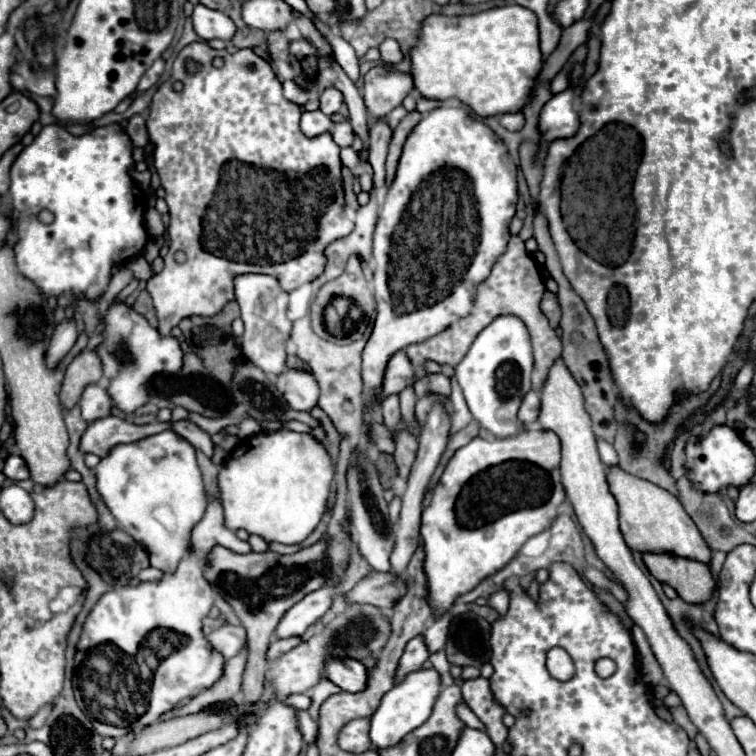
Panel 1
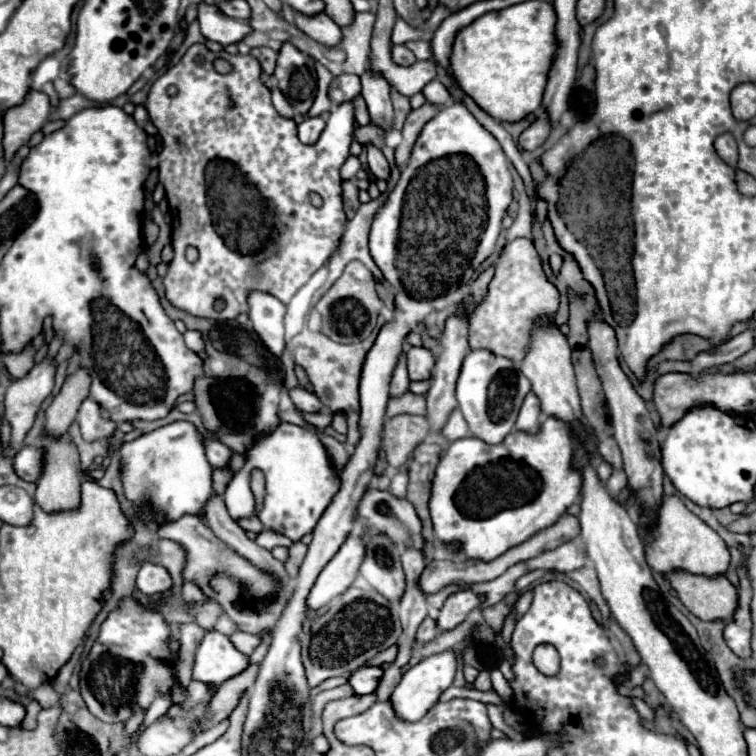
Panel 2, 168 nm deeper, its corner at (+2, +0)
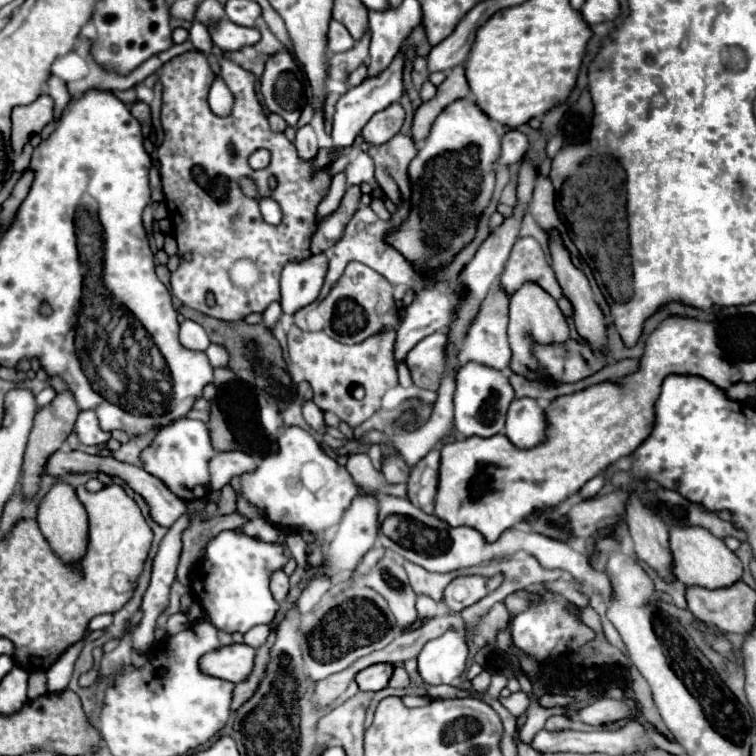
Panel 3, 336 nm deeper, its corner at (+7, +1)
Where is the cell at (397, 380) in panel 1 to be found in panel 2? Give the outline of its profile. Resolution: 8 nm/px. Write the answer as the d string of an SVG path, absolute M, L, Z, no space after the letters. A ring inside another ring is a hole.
M409 348L407 352L407 364L409 364L409 378L411 380L429 380L431 370L435 366L435 358L431 350L427 348Z

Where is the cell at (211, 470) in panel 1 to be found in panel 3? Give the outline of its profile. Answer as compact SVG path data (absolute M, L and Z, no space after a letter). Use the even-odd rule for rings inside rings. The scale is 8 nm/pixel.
M274 571L270 575L270 591L278 603L282 603L286 599L288 587L290 587L290 583L288 583L288 575L284 571Z

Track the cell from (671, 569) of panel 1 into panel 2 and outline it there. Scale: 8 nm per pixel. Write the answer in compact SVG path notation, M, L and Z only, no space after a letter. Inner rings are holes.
M671 572L665 574L665 578L677 590L679 600L697 618L723 622L733 620L733 614L739 608L739 594L725 576L707 578L689 572Z

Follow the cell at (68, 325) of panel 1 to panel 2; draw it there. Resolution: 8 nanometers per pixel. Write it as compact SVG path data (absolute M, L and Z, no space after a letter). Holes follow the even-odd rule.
M43 360L25 378L13 380L5 392L5 422L11 426L9 444L21 444L31 430L43 400L53 390L55 362Z

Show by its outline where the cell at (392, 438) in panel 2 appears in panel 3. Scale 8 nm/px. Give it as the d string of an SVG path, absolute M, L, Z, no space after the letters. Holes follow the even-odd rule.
M386 455L382 463L382 473L388 483L404 483L408 479L408 465L398 455Z

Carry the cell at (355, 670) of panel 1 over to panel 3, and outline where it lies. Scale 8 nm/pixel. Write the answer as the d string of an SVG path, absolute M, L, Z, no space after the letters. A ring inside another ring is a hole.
M388 663L370 665L356 675L356 683L358 683L360 691L380 691L380 689L388 687L388 679L390 679L392 671L394 671L394 667Z

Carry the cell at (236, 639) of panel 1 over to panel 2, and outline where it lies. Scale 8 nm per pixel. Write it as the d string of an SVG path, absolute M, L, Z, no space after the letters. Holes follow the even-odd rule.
M235 632L233 636L229 636L233 646L237 650L241 650L243 654L251 654L259 644L261 644L261 636L255 634L247 634L247 632Z

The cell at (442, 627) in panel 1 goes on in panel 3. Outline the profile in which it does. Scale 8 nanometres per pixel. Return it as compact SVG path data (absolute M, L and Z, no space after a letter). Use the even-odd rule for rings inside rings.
M456 577L444 591L442 601L452 613L460 613L462 609L474 605L482 597L486 597L486 581L484 577Z

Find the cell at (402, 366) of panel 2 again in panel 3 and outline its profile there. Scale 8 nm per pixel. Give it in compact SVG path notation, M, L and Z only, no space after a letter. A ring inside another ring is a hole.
M434 283L434 287L422 289L416 301L406 309L406 317L396 331L394 359L396 363L406 359L406 353L426 335L442 331L452 321L452 311L460 303L460 295L450 291L448 283Z

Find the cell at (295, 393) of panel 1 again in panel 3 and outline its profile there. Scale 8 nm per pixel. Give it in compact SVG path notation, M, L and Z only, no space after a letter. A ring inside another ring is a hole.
M306 401L306 403L302 405L302 413L304 413L306 423L308 423L314 431L320 431L320 433L326 431L324 417L322 417L322 409L318 409L318 405L314 405L314 401Z

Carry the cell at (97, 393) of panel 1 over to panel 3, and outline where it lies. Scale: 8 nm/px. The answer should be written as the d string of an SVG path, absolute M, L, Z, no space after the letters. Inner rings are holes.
M80 411L74 427L80 443L84 445L104 445L110 439L108 431L102 431L98 425L98 417L94 411Z

